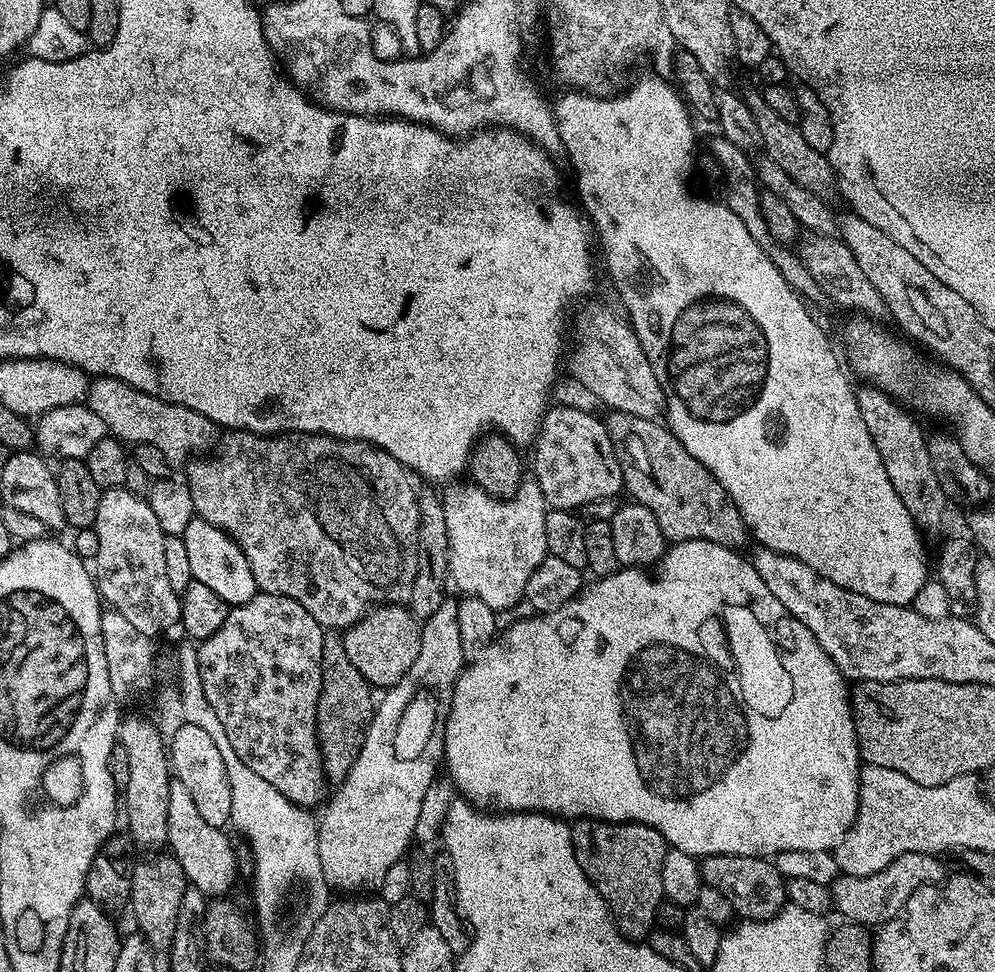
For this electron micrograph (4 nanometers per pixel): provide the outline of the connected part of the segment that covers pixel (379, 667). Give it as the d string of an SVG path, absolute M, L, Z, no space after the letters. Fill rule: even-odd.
M385 604L365 612L363 618L343 633L346 658L354 662L358 674L366 678L376 690L394 687L414 666L418 650L422 646L421 621L412 615L412 609L404 604Z

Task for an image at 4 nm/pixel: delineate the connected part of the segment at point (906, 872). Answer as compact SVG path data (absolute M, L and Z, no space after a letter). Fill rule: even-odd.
M911 852L895 859L878 875L840 875L833 880L830 891L832 905L847 921L861 926L879 926L901 912L910 895L922 885L943 883L947 877L937 855L929 852Z

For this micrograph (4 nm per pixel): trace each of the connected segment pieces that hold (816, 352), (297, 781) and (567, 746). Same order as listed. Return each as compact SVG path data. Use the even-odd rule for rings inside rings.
M652 76L652 77L650 77L650 78L649 78L649 80L640 80L640 81L638 81L638 82L637 82L637 84L636 84L636 85L634 85L634 86L633 86L633 88L632 88L632 89L630 89L630 90L629 90L629 92L624 92L624 93L622 93L622 92L623 92L623 91L621 91L621 92L620 92L620 93L619 93L619 94L613 94L613 95L611 95L611 96L589 96L589 95L588 95L588 93L586 93L586 92L577 92L577 91L575 91L575 90L568 90L568 91L565 91L565 93L566 93L566 94L565 94L565 96L560 96L560 97L558 97L558 98L557 98L557 100L554 100L554 111L555 111L555 113L556 113L556 125L557 125L557 126L558 126L558 132L559 132L559 134L560 134L560 142L561 142L561 145L562 145L562 148L563 148L563 151L564 151L564 152L565 152L565 153L566 153L566 152L567 152L567 151L568 151L568 160L569 160L569 162L570 162L570 163L572 163L572 168L573 168L573 170L574 170L574 171L576 171L576 188L577 188L577 190L578 190L578 191L580 191L580 200L581 200L581 202L582 202L582 203L584 203L584 208L585 208L585 209L584 209L584 208L583 208L583 211L584 211L584 212L585 212L585 213L586 213L586 216L587 216L587 212L586 212L586 211L588 211L588 216L589 216L589 217L588 217L588 216L587 216L587 219L588 219L588 220L589 220L589 221L590 221L590 224L591 224L591 220L590 220L590 219L592 219L592 224L593 224L593 225L592 225L592 224L591 224L591 227L592 227L592 228L593 228L593 229L594 229L594 232L595 232L595 228L594 228L594 227L596 227L596 232L597 232L597 234L598 234L598 235L600 235L600 244L601 244L601 246L602 246L602 247L604 247L604 260L605 260L605 262L606 262L606 263L608 263L608 276L609 276L609 278L610 278L610 279L612 279L612 280L609 280L609 281L610 281L610 284L611 284L611 287L613 287L613 288L615 288L615 289L616 289L616 295L617 295L617 297L618 297L618 300L619 300L619 303L621 303L621 302L622 302L622 303L624 303L624 308L625 308L625 310L624 310L624 309L623 309L623 311L624 311L624 312L625 312L625 313L626 313L626 319L627 319L627 321L628 321L628 323L629 323L629 324L631 324L631 326L632 326L632 329L633 329L633 330L634 330L634 331L636 331L636 337L637 337L637 338L638 338L638 342L639 342L639 343L640 343L640 345L641 345L641 346L642 346L642 350L643 350L643 351L644 351L644 353L645 353L645 354L646 354L646 358L650 358L650 366L651 366L651 367L652 367L652 369L653 369L653 370L654 370L654 378L658 378L658 382L659 382L659 383L660 383L660 386L661 386L661 388L662 388L662 394L663 394L663 395L664 395L664 406L665 406L665 409L666 409L666 424L667 424L667 427L669 427L669 428L671 428L671 430L672 430L672 432L673 432L673 434L674 434L674 435L676 435L676 437L677 437L677 438L678 438L678 442L682 442L682 446L686 446L686 450L687 450L687 451L688 451L688 452L689 452L689 453L690 453L690 454L694 454L694 458L698 458L698 462L702 462L702 466L706 466L706 470L710 470L710 471L711 471L711 472L712 472L712 473L713 473L713 474L714 474L714 478L718 478L718 482L719 482L719 483L720 483L720 485L722 485L722 486L723 486L723 487L724 487L724 489L725 489L725 490L726 490L726 494L727 494L727 495L728 495L728 497L730 497L730 499L731 499L731 500L732 500L732 501L733 501L733 502L734 502L734 506L738 506L738 514L742 514L742 522L743 522L743 523L744 523L744 525L746 525L746 527L747 527L747 528L748 528L748 531L749 531L749 533L750 533L750 536L751 536L751 539L752 539L752 540L753 540L753 541L755 541L755 540L757 540L757 541L756 541L756 542L755 542L755 543L756 543L756 544L757 544L757 545L759 545L759 547L762 547L762 548L769 548L769 549L770 549L770 550L774 550L774 551L775 551L775 552L777 552L777 553L778 553L778 554L786 554L786 555L787 555L787 556L789 556L789 557L790 557L790 558L798 558L798 562L802 562L802 563L803 563L803 564L805 564L805 565L806 565L806 566L810 566L810 570L814 570L814 571L815 571L815 572L817 572L817 573L818 573L818 574L822 574L822 578L826 578L826 579L827 579L827 580L829 580L829 581L830 581L830 582L834 582L834 586L842 586L842 587L843 587L843 588L845 588L845 589L846 589L846 590L850 590L850 591L851 591L851 592L853 592L853 593L854 593L854 594L862 594L862 595L863 595L863 596L866 596L866 597L868 597L868 598L874 598L874 602L886 602L886 603L887 603L887 604L902 604L902 605L905 605L905 606L908 606L908 605L911 605L911 602L912 602L912 599L913 599L913 598L914 598L914 594L918 594L918 590L922 590L922 586L923 586L923 585L924 585L924 584L925 584L925 583L926 583L926 581L927 581L927 580L929 580L929 578L930 578L930 556L929 556L929 560L928 560L928 552L927 552L927 550L926 550L926 549L924 549L924 540L923 540L923 538L922 538L922 537L920 537L920 536L923 536L923 535L922 535L922 532L921 532L921 529L919 529L919 528L917 528L917 527L916 527L916 522L915 522L915 520L914 520L914 518L913 518L913 517L912 517L912 515L911 515L911 514L910 514L910 510L906 510L906 506L902 506L902 498L898 498L898 494L897 494L897 493L896 493L896 492L894 492L894 491L893 491L893 490L892 490L892 487L891 487L891 486L890 486L890 478L889 478L889 477L888 477L888 475L887 475L887 474L886 474L886 466L882 466L882 458L878 458L878 446L874 446L874 438L870 438L870 430L866 430L866 422L862 422L862 410L858 410L858 398L857 398L857 397L856 397L856 388L855 388L855 387L854 387L854 384L851 384L851 382L850 382L850 381L848 381L848 376L849 376L849 373L848 373L848 372L847 372L847 371L846 371L846 368L845 368L845 365L844 365L844 364L843 364L843 363L842 363L842 360L841 360L841 364L842 364L842 365L840 365L840 360L839 360L839 358L838 358L838 357L836 357L836 352L835 352L835 350L834 350L834 349L832 349L832 344L831 344L831 342L830 342L830 341L828 341L828 336L827 336L827 334L826 334L826 333L824 333L824 332L823 332L823 330L822 330L822 329L820 329L820 324L819 324L819 322L818 322L818 321L816 321L816 320L815 320L815 318L814 318L814 317L812 317L812 316L811 316L811 314L810 314L810 313L808 313L808 308L807 308L807 306L806 306L806 305L804 305L804 304L807 304L807 303L805 303L805 301L804 301L804 300L803 300L803 299L802 299L802 297L801 297L801 295L800 295L800 293L798 293L798 292L796 292L796 291L794 291L794 290L793 290L793 289L792 289L792 288L791 288L791 286L790 286L790 285L788 285L788 283L787 283L787 282L786 282L786 278L782 278L782 274L778 274L778 266L774 266L774 262L770 262L770 258L769 258L769 257L768 257L768 255L766 255L766 253L765 253L765 252L764 252L764 251L763 251L763 250L762 250L762 246L758 246L758 242L754 242L754 238L750 238L750 234L749 234L749 232L747 232L747 231L746 231L746 226L742 226L742 221L741 221L741 220L740 220L740 219L738 219L738 214L734 214L734 213L733 213L733 212L732 212L732 211L730 211L730 209L728 209L728 206L727 206L727 203L724 203L724 202L720 202L720 204L715 204L715 202L714 202L714 201L712 201L712 200L703 200L703 198L702 198L702 197L700 197L700 196L695 196L695 194L694 194L694 193L692 193L692 192L691 192L691 190L690 190L690 189L688 189L688 179L690 179L690 178L691 178L691 176L692 176L692 168L693 168L693 172L694 172L694 156L693 156L693 160L692 160L692 151L694 151L694 150L695 150L695 148L696 148L696 132L695 132L695 130L694 130L694 129L692 129L692 120L691 120L691 118L692 118L692 119L693 119L693 117L692 117L692 116L691 116L691 115L690 115L690 108L689 108L689 105L688 105L688 104L687 104L687 103L686 103L686 100L685 100L685 97L684 97L684 96L683 96L683 95L681 95L681 93L680 93L680 92L679 92L679 91L677 91L677 89L676 89L676 88L675 88L675 87L673 87L673 85L672 85L672 84L671 84L671 83L669 83L669 84L670 84L670 85L668 85L668 84L667 84L667 82L666 82L666 81L664 81L664 80L663 80L663 78L662 78L662 77L660 77L660 76Z
M257 591L250 602L229 607L222 630L199 641L196 650L198 670L213 706L226 699L234 704L234 714L225 712L222 716L222 730L226 730L230 746L234 746L234 754L238 754L238 758L242 758L242 762L258 774L258 778L270 782L274 790L286 794L290 802L307 810L315 809L315 804L323 805L330 792L320 753L320 739L316 733L318 698L322 694L324 633L325 629L320 627L310 610L306 610L306 606L298 606L294 598Z
M681 540L681 541L679 541L679 543L677 543L677 544L676 544L676 545L675 545L675 546L672 546L672 547L669 547L669 548L668 548L668 549L667 549L667 551L666 551L666 552L665 552L665 553L664 553L664 555L663 555L663 556L662 556L662 557L661 557L661 559L660 559L660 560L659 560L659 561L658 561L658 563L657 563L657 564L656 564L656 565L655 565L655 568L654 568L654 571L656 571L656 576L652 576L652 577L648 577L648 576L647 576L647 574L646 574L646 573L648 573L648 572L647 572L647 571L644 571L644 570L641 570L641 569L640 569L640 568L639 568L639 567L621 567L621 568L620 568L620 569L619 569L619 570L617 570L617 571L616 571L616 572L615 572L615 573L614 573L614 574L610 574L610 575L609 575L609 576L602 576L602 577L599 577L599 578L596 578L596 579L593 579L593 580L592 580L592 581L591 581L591 582L592 582L592 583L593 583L593 584L592 584L592 585L590 585L590 586L589 586L589 588L588 588L588 585L587 585L587 586L584 586L584 587L581 587L581 590L580 590L580 592L579 592L579 593L578 593L578 595L576 595L576 597L575 597L575 598L573 598L573 599L572 599L572 600L571 600L571 601L570 601L570 602L566 602L566 603L565 603L565 604L563 604L563 606L561 606L561 607L560 607L560 608L559 608L559 610L557 610L557 611L556 611L556 612L542 612L542 613L539 613L539 614L532 614L532 615L529 615L529 617L530 617L530 618L529 618L529 620L520 620L520 621L518 621L518 622L517 622L517 624L512 624L512 625L510 625L510 626L509 626L509 628L508 628L508 632L504 632L504 631L501 631L501 632L500 632L500 633L499 633L499 635L497 635L497 637L496 637L496 639L495 639L495 640L493 640L493 642L492 642L492 645L491 645L491 646L489 646L489 648L488 648L488 649L487 649L487 650L485 650L485 652L483 652L483 654L481 654L481 656L479 656L479 657L478 657L478 659L476 659L476 660L474 660L474 661L471 661L471 663L469 663L469 664L468 664L468 665L467 665L467 667L465 667L465 669L464 669L464 671L463 671L463 672L461 672L461 674L460 674L460 677L459 677L459 678L458 678L458 682L457 682L457 683L456 683L456 685L455 685L455 686L454 686L454 698L453 698L453 699L452 699L452 705L451 705L451 706L450 706L450 714L449 714L449 715L448 715L448 721L447 721L447 722L446 722L446 734L445 734L445 735L444 735L444 759L443 759L443 763L444 763L444 764L445 764L445 765L446 765L446 772L447 772L447 768L448 768L448 772L449 772L449 774L450 774L450 775L452 775L452 780L453 780L453 782L454 782L454 783L456 783L456 788L457 788L457 790L458 790L458 791L460 791L460 792L457 792L457 793L459 793L459 795L460 795L460 796L461 796L461 797L463 797L463 799L465 799L465 800L467 800L467 801L469 801L469 802L471 802L471 803L473 803L473 804L475 804L475 805L477 805L477 806L487 806L487 807L488 807L488 808L489 808L489 809L492 809L492 810L496 810L496 809L499 809L499 811L500 811L500 812L501 812L501 813L506 813L506 812L545 812L545 813L546 813L546 814L547 814L547 815L548 815L548 816L559 816L559 817L561 817L561 818L583 818L583 819L585 819L585 820L608 820L608 821L610 821L610 823L612 823L612 824L627 824L627 823L629 823L629 824L645 824L645 825L646 825L646 826L650 826L650 827L651 827L651 828L653 828L653 829L654 829L654 830L658 830L658 834L662 834L662 838L663 838L663 839L664 839L664 840L665 840L665 842L666 842L666 843L668 843L668 846L669 846L669 848L677 848L677 849L678 849L678 850L682 850L682 851L683 851L683 852L685 852L685 853L686 853L686 854L690 854L690 855L691 855L691 856L694 856L694 857L697 857L697 858L703 858L703 857L705 857L705 856L716 856L716 855L746 855L746 856L760 856L760 857L767 857L767 858L774 858L774 857L775 857L775 856L777 856L777 855L778 855L778 853L780 853L780 852L785 852L785 851L786 851L786 850L806 850L806 851L807 851L807 852L832 852L832 851L833 851L833 850L834 850L834 849L836 849L836 848L837 848L837 846L839 846L839 845L840 845L840 844L841 844L841 843L842 843L842 842L843 842L843 841L844 841L844 836L845 836L845 834L847 834L847 833L848 833L848 831L850 831L850 829L851 829L851 828L852 828L852 824L853 824L853 823L854 823L854 821L855 821L855 820L856 820L856 811L857 811L857 810L858 810L858 802L859 802L859 801L860 801L860 770L861 770L861 767L862 767L862 761L861 761L861 759L860 759L860 743L859 743L859 742L857 742L857 740L856 740L856 727L855 727L855 726L854 726L854 718L853 718L853 717L852 717L852 702L851 702L851 699L850 699L850 688L849 688L849 685L848 685L848 684L847 684L847 683L846 683L846 678L845 678L845 677L844 677L844 676L843 676L843 675L842 675L842 673L840 673L840 671L839 671L839 670L838 670L838 666L834 666L834 662L833 662L833 661L832 661L832 660L831 660L831 659L830 659L830 658L829 658L829 657L828 657L828 655L827 655L827 654L826 654L826 650L822 650L822 646L821 646L821 645L820 645L820 643L819 643L819 642L818 642L818 638L814 638L814 634L810 634L810 630L806 630L806 626L802 626L802 622L798 622L798 618L794 618L794 614L790 614L790 610L786 610L786 606L782 606L782 602L778 602L778 598L774 598L774 594L773 594L773 592L772 592L772 591L771 591L771 590L769 590L769 589L768 589L768 588L767 588L767 586L766 586L766 582L762 582L762 578L758 578L758 570L757 570L757 569L756 569L756 568L755 568L755 566L753 566L753 564L752 564L752 561L751 561L751 559L748 559L748 558L745 558L745 557L744 557L744 560L743 560L743 558L742 558L742 557L740 557L740 555L741 555L741 553L740 553L740 552L739 552L739 551L736 551L736 550L733 550L733 549L731 549L731 548L727 548L727 547L726 547L726 546L722 546L722 545L721 545L721 544L715 544L715 543L714 543L714 542L706 542L706 541L705 541L705 540Z

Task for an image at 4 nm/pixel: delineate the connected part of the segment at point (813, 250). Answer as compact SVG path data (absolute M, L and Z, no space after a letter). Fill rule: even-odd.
M808 234L799 241L798 255L801 262L810 270L817 289L825 292L840 308L850 308L852 313L864 318L871 318L877 322L888 316L888 303L870 286L870 278L862 274L862 266L854 262L854 254L844 245L843 240L836 236L818 236Z

